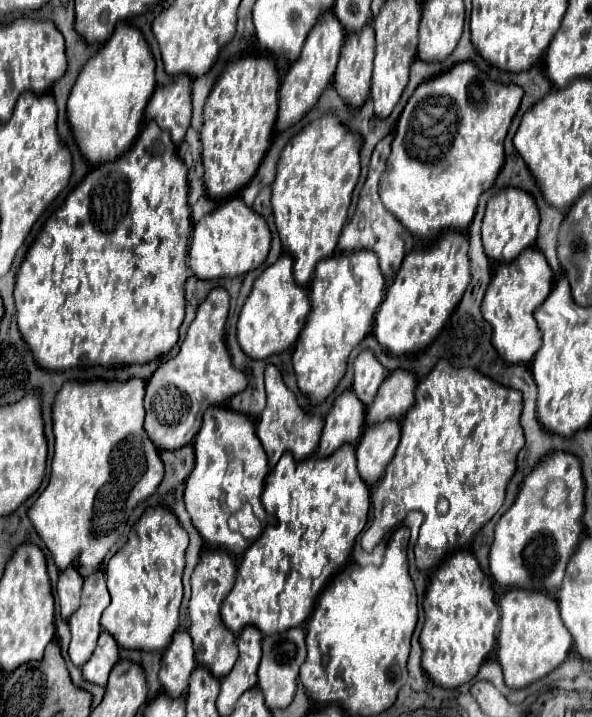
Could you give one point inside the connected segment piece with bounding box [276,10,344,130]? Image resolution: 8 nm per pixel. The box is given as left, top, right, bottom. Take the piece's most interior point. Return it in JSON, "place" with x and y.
{"place":[313,71]}

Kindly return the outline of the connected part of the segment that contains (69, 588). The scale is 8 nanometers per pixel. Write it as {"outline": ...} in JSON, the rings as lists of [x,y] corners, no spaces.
{"outline":[[[68,566],[66,570],[60,572],[58,578],[58,600],[60,600],[60,612],[62,618],[66,620],[80,604],[80,588],[82,588],[82,576],[76,572],[76,568]]]}

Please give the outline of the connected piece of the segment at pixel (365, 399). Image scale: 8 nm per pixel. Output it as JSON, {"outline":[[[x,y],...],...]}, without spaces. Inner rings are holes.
{"outline":[[[368,350],[360,352],[358,358],[354,360],[352,390],[362,400],[364,406],[372,404],[384,378],[386,378],[386,372],[384,372],[384,366],[380,364],[380,360],[376,360],[376,356],[372,356],[372,352],[368,352]]]}

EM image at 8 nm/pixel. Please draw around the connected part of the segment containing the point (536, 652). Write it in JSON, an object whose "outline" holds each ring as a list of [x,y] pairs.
{"outline":[[[510,588],[500,598],[500,632],[498,632],[498,662],[504,670],[504,682],[510,690],[522,690],[536,680],[556,670],[572,648],[572,636],[560,620],[558,604],[542,592],[524,592]]]}

